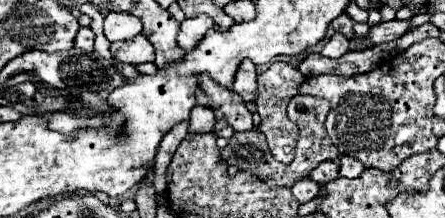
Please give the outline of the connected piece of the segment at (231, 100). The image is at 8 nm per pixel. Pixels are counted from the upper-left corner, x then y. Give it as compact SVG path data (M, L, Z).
M202 75L202 91L208 95L214 109L218 109L218 111L222 111L226 115L224 119L230 123L230 127L234 131L254 129L252 113L246 109L244 101L238 95L234 95L234 91L228 91L226 87L214 83L210 79L210 75Z

